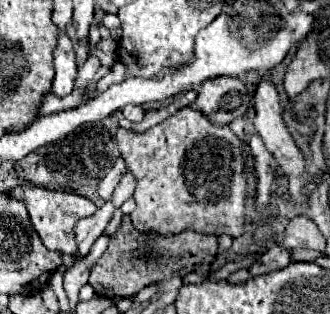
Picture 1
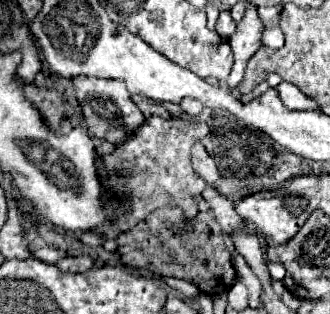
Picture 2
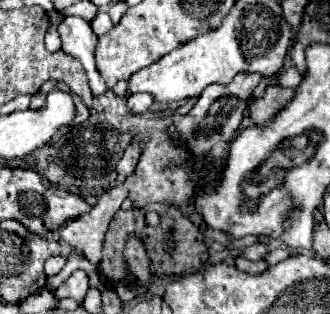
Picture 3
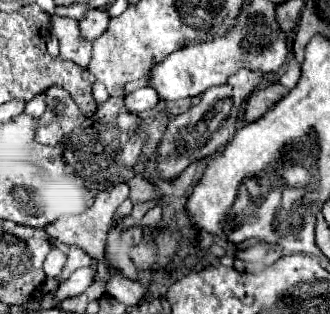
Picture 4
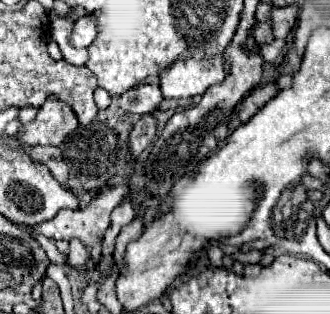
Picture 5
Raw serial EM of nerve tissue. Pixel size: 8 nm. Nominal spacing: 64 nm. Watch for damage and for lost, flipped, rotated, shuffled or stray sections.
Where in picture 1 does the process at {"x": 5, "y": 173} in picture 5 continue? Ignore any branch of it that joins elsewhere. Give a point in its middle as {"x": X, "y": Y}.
{"x": 54, "y": 214}

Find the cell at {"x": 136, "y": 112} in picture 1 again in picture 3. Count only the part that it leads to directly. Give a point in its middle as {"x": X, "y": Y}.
{"x": 138, "y": 103}

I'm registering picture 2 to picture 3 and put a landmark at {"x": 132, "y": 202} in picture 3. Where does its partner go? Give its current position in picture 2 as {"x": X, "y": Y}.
{"x": 197, "y": 202}

